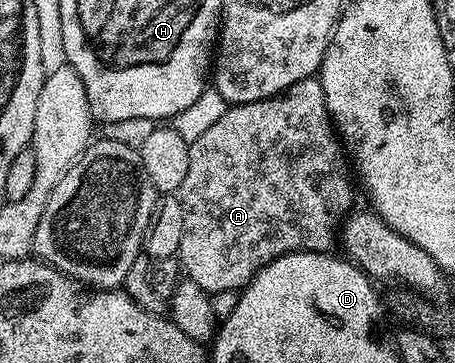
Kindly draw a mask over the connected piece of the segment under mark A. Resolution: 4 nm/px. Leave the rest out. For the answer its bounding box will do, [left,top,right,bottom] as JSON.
[178,76,354,295]

